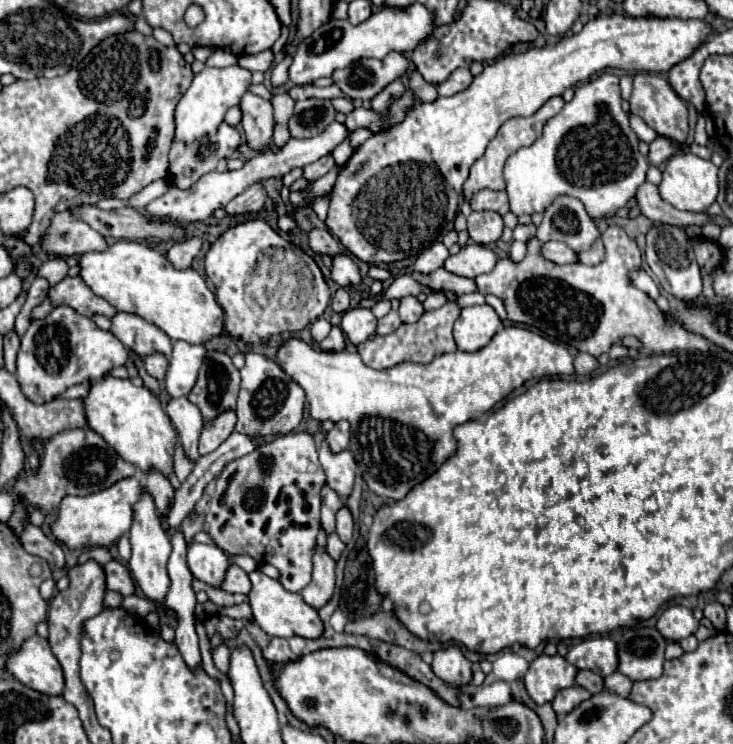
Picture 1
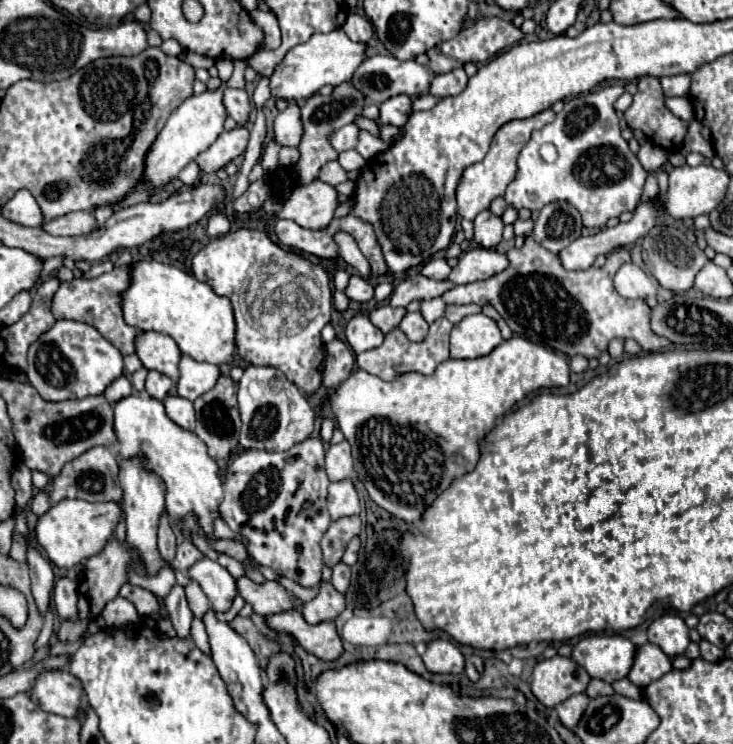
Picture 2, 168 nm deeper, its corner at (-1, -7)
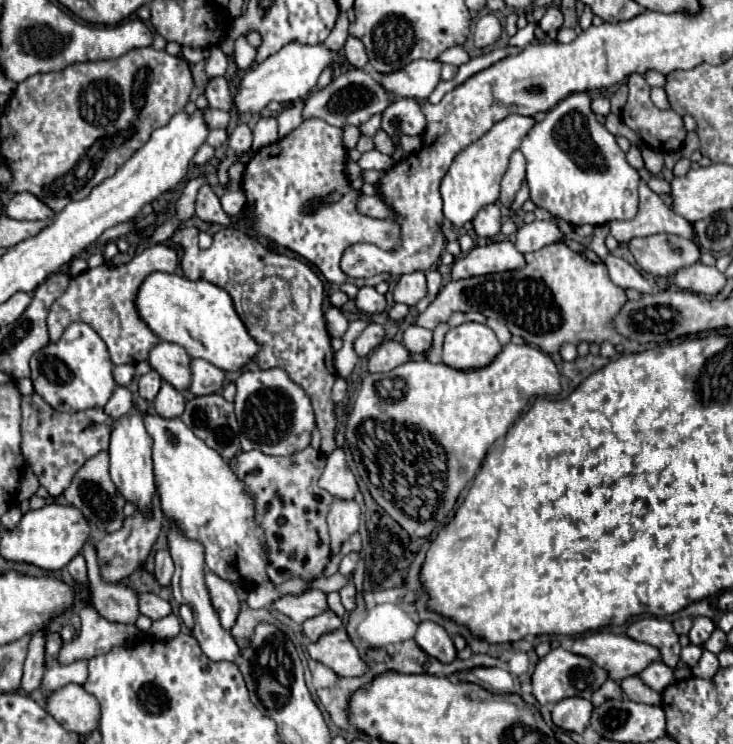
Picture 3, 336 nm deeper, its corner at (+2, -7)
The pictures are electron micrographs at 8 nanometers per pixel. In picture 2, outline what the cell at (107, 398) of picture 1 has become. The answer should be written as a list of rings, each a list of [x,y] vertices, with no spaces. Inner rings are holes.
[[[129,395],[125,399],[121,399],[119,403],[113,405],[113,413],[115,413],[115,431],[117,431],[117,439],[119,439],[119,445],[121,445],[121,457],[129,459],[133,455],[139,455],[139,453],[145,453],[147,455],[147,467],[153,469],[167,485],[167,505],[165,505],[165,511],[167,515],[179,523],[181,519],[185,519],[187,515],[195,515],[203,535],[197,535],[197,533],[189,533],[189,541],[209,559],[217,559],[219,553],[215,549],[211,549],[211,541],[215,541],[217,537],[213,535],[213,521],[219,517],[219,503],[223,501],[223,483],[221,483],[221,477],[219,477],[219,465],[215,463],[215,459],[207,453],[207,445],[191,431],[185,431],[181,429],[177,423],[173,423],[167,415],[165,415],[165,407],[161,401],[153,399],[153,397],[147,397],[147,395]]]

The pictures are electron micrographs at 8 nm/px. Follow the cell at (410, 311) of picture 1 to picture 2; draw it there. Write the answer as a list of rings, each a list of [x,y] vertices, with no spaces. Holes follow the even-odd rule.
[[[407,313],[399,327],[407,335],[409,341],[423,341],[427,337],[427,331],[429,331],[429,325],[421,313]]]

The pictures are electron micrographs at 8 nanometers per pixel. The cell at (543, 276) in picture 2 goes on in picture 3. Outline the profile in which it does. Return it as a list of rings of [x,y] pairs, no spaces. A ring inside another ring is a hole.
[[[564,241],[526,253],[524,259],[526,265],[514,271],[446,283],[428,309],[418,315],[416,325],[434,329],[438,323],[448,321],[454,311],[480,311],[506,323],[512,335],[520,335],[528,345],[536,345],[544,353],[558,353],[564,343],[628,343],[614,331],[614,317],[628,299],[610,281],[604,263],[586,261]]]

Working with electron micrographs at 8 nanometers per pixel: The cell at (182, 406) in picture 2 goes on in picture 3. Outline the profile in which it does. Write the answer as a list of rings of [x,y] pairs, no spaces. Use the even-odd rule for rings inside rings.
[[[162,383],[162,389],[156,395],[154,407],[156,407],[158,415],[162,415],[166,419],[174,419],[174,417],[182,415],[184,407],[186,407],[186,401],[180,395],[180,391],[176,391],[174,387],[170,387],[168,383]]]

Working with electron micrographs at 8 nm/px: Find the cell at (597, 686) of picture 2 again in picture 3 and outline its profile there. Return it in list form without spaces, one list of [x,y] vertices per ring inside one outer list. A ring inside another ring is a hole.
[[[608,679],[598,691],[594,691],[594,695],[592,695],[592,703],[598,707],[598,705],[602,705],[606,699],[622,699],[622,689],[618,687],[618,683],[616,681],[612,681],[612,679]]]

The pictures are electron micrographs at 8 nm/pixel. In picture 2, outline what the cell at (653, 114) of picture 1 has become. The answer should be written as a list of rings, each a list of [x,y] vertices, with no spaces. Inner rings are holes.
[[[641,77],[639,83],[637,83],[637,93],[633,95],[633,103],[631,107],[625,111],[625,121],[629,123],[629,127],[635,127],[635,129],[641,129],[647,139],[651,143],[655,143],[657,147],[661,149],[667,149],[667,151],[677,151],[681,149],[681,143],[683,143],[683,137],[687,135],[687,123],[679,117],[675,117],[663,103],[665,95],[661,91],[661,85],[659,85],[659,79],[657,77]]]

